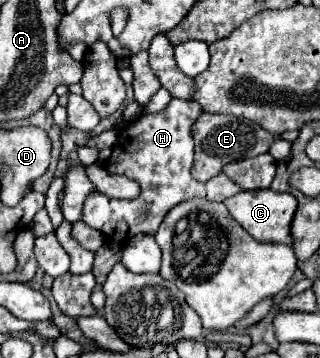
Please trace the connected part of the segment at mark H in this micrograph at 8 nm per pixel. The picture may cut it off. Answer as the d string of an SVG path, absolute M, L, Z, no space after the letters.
M172 98L166 110L146 114L136 122L126 124L122 128L124 132L120 130L118 142L112 146L112 158L106 162L106 170L112 174L124 174L126 178L134 178L142 188L140 196L134 200L114 200L94 192L84 204L84 222L104 232L108 242L126 244L136 234L156 234L168 210L184 200L200 196L206 200L224 202L232 194L240 192L240 186L224 174L218 174L208 182L198 182L192 178L194 142L190 132L194 120L200 114L202 108L200 104L196 104L196 100Z

